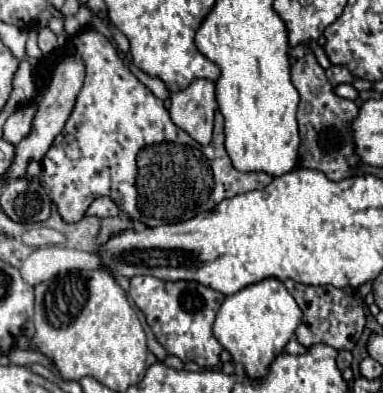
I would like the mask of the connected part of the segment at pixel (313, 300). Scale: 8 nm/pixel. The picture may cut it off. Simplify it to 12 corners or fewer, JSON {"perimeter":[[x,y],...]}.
{"perimeter":[[285,281],[297,341],[351,351],[365,327],[357,289]]}

